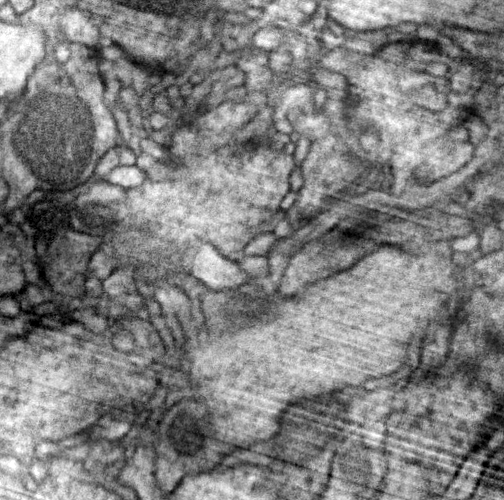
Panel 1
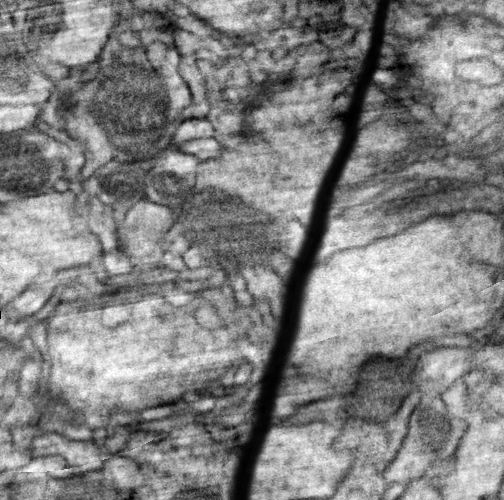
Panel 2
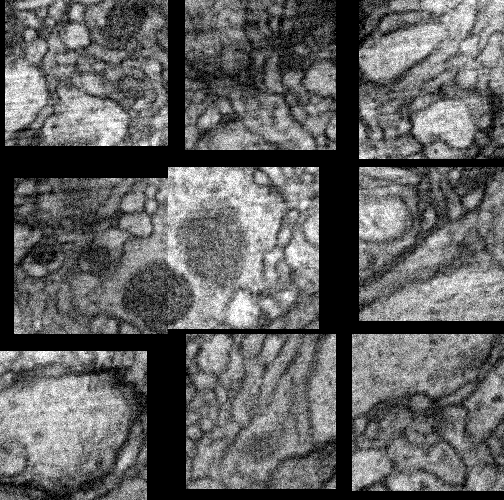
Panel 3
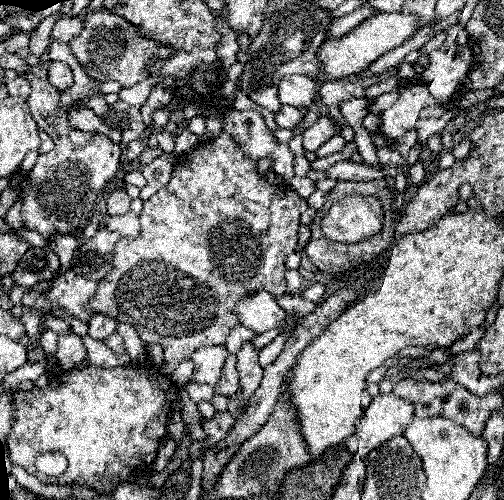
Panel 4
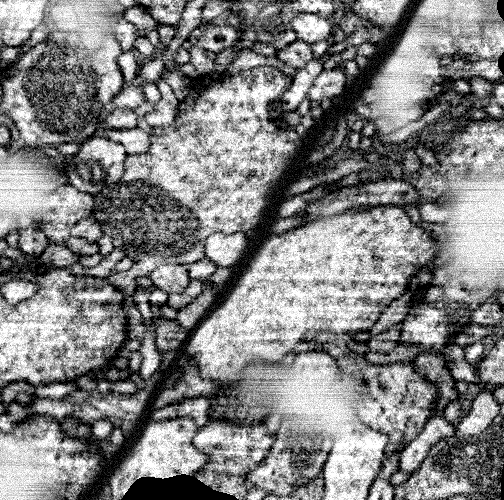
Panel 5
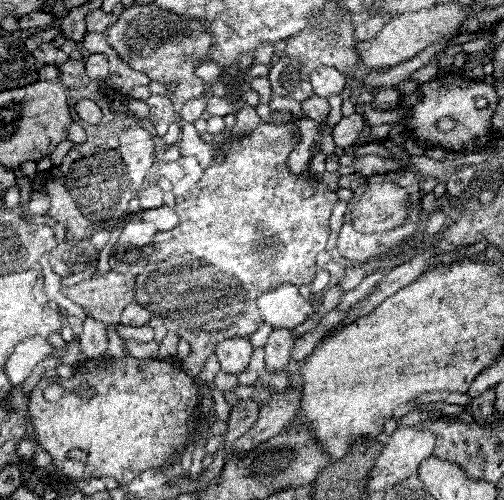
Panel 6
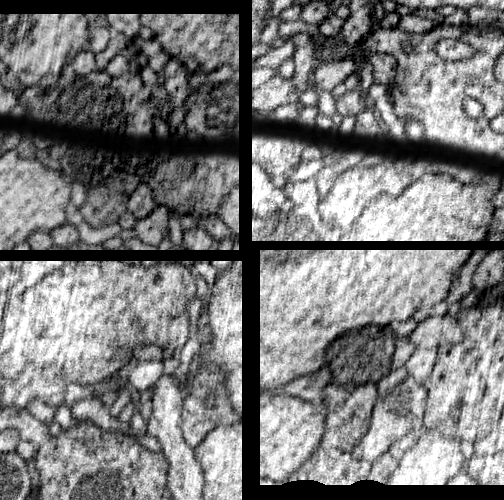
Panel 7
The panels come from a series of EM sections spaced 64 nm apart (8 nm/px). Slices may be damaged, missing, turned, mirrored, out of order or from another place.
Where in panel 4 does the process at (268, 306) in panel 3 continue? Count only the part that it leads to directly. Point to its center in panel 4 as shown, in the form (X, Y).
(292, 303)

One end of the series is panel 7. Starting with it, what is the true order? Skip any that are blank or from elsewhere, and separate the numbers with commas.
7, 1, 2, 5, 6, 4, 3

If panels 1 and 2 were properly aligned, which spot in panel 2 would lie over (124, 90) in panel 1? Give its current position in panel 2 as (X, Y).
(201, 62)

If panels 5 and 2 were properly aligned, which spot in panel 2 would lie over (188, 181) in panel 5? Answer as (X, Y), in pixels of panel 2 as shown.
(259, 181)

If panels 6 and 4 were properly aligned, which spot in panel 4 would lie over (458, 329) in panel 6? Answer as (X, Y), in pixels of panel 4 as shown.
(439, 286)

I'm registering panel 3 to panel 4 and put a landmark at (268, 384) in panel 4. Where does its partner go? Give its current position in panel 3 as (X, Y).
(269, 374)

